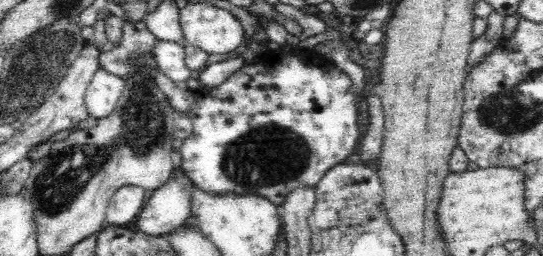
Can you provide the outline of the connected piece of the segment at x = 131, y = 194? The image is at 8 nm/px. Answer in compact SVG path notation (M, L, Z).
M139 186L118 188L109 199L105 210L105 224L132 226L145 204L145 191Z

